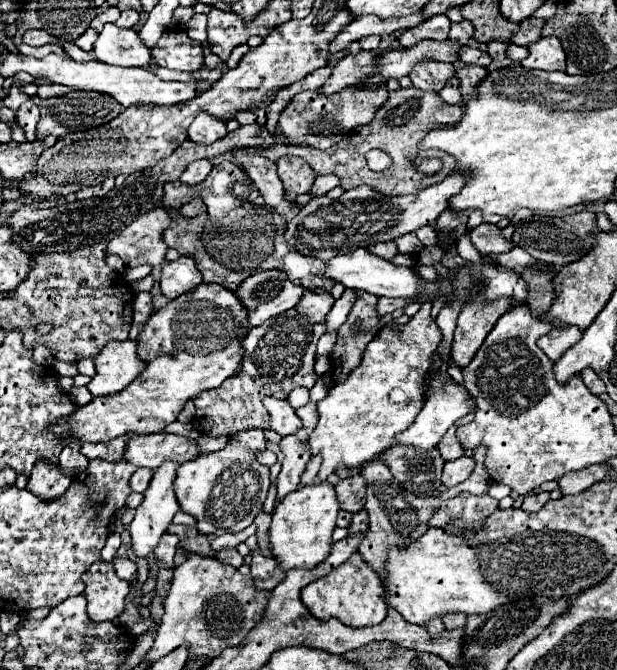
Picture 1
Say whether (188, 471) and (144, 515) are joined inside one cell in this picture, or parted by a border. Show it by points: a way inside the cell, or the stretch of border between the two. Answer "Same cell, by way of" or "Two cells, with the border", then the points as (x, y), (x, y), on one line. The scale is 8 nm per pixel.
Two cells, with the border (180, 465), (177, 468), (176, 478), (173, 484), (177, 500), (180, 504), (180, 508)

